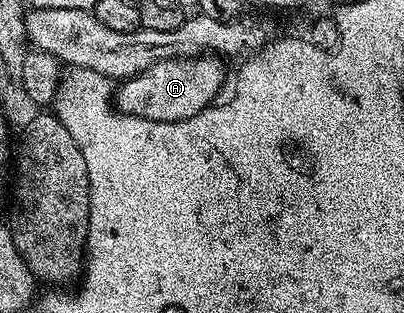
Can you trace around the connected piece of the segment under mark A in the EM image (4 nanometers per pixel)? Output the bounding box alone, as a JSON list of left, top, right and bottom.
[112,54,226,122]

